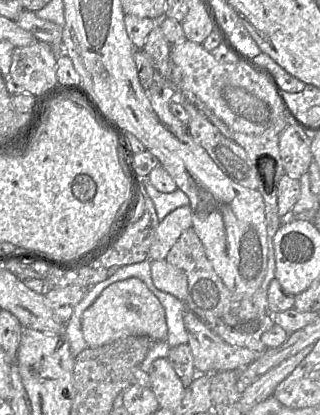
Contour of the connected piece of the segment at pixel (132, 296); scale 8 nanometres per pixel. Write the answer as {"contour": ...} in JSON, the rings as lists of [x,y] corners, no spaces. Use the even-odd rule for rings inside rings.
{"contour":[[[137,278],[117,281],[105,288],[81,318],[81,329],[88,347],[98,347],[127,336],[147,336],[165,341],[168,335],[166,313],[159,299]]]}

